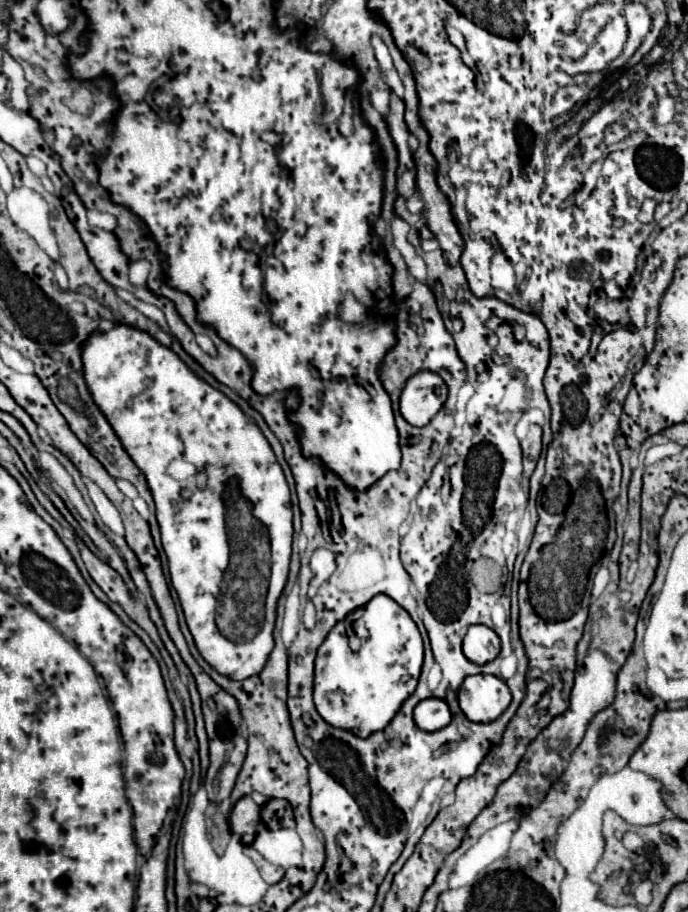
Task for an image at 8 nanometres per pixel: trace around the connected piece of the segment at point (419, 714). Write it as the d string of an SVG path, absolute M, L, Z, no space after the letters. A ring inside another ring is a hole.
M428 697L416 705L414 721L424 731L438 731L450 723L450 707L444 699Z

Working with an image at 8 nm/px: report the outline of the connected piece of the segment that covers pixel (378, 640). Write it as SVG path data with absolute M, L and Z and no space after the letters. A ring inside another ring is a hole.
M376 595L364 609L336 623L320 645L313 685L316 710L328 725L366 739L384 729L400 711L402 703L414 693L422 661L422 637L408 611L396 605L388 595ZM352 633L360 641L356 651L350 643Z

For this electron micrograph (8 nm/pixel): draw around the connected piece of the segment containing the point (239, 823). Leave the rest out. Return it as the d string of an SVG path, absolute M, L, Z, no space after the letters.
M242 797L234 809L230 811L230 827L234 833L256 833L256 827L260 823L260 807L252 801L252 797Z

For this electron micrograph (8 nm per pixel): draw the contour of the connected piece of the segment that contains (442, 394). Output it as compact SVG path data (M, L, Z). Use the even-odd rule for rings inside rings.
M420 371L406 381L400 395L400 413L414 425L424 427L442 409L448 399L448 387L432 371Z

